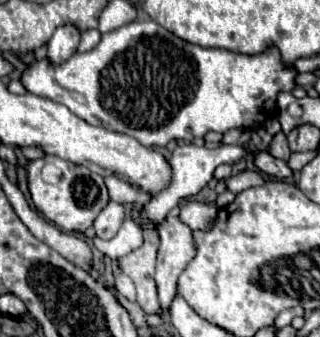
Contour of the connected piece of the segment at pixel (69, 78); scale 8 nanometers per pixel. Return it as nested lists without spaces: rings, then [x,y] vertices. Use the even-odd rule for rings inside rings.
[[[134,20],[118,30],[102,34],[102,40],[94,50],[84,54],[76,52],[62,64],[52,64],[46,58],[28,58],[20,82],[28,92],[60,102],[84,120],[88,116],[96,116],[106,128],[134,136],[140,144],[154,148],[166,146],[172,138],[192,142],[210,130],[224,134],[232,128],[258,128],[272,114],[272,98],[276,104],[276,92],[290,92],[294,88],[294,78],[296,70],[284,66],[276,48],[268,48],[256,56],[244,56],[222,48],[202,48],[174,36],[154,20]]]

